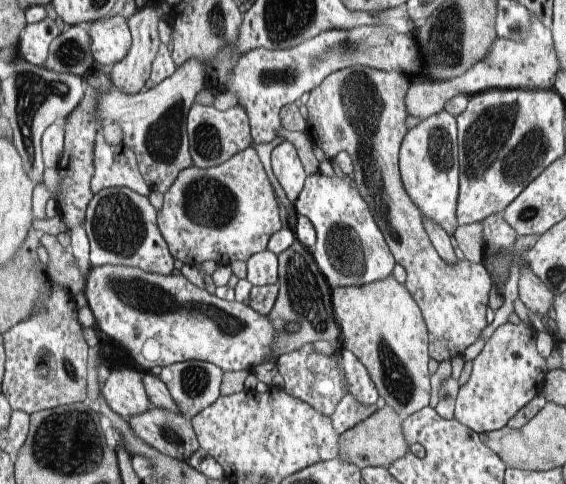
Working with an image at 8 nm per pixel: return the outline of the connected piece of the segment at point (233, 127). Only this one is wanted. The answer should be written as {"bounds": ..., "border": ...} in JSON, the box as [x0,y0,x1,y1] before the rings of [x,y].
{"bounds":[186,102,254,169],"border":[[[195,102],[186,119],[187,144],[190,146],[190,156],[195,167],[209,169],[224,164],[235,154],[246,150],[254,142],[250,130],[250,116],[239,104],[220,112],[214,106],[201,106]]]}

